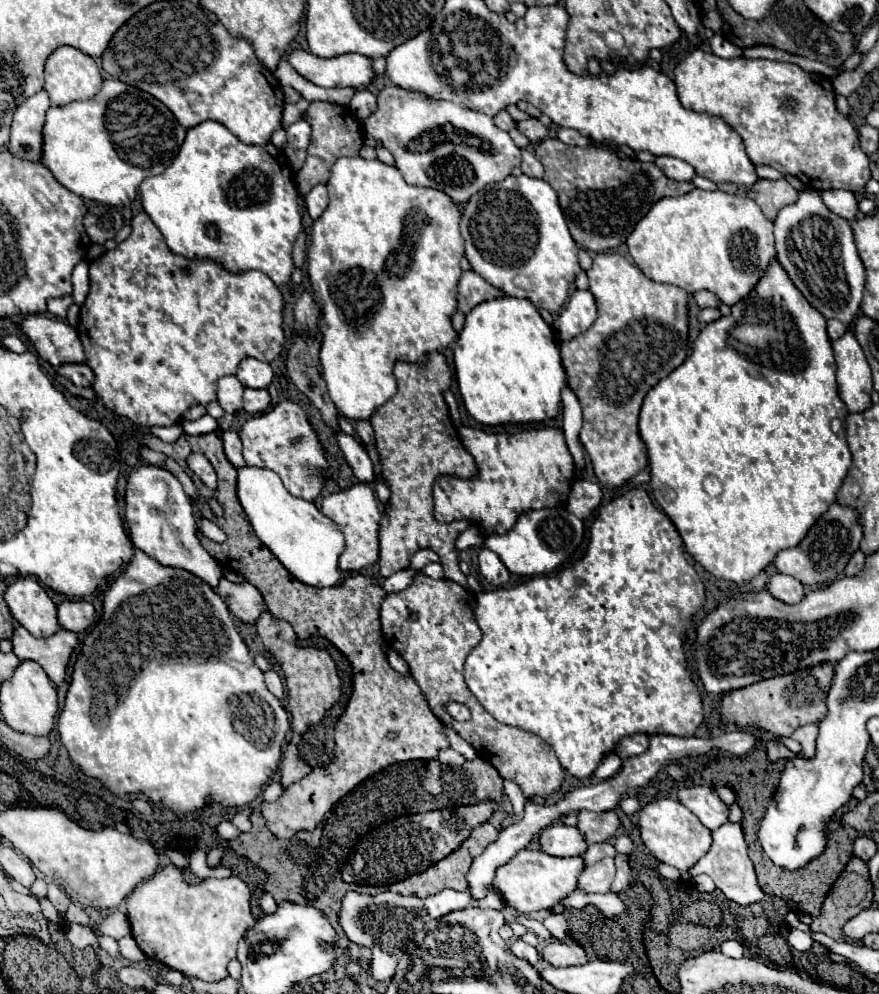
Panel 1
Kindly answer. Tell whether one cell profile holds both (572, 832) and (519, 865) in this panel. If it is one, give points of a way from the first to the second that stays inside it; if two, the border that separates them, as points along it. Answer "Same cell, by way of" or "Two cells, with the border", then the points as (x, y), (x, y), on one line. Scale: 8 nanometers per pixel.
Two cells, with the border (540, 850), (542, 852), (545, 852), (546, 854), (549, 854), (550, 856), (557, 856), (558, 858), (581, 856)

